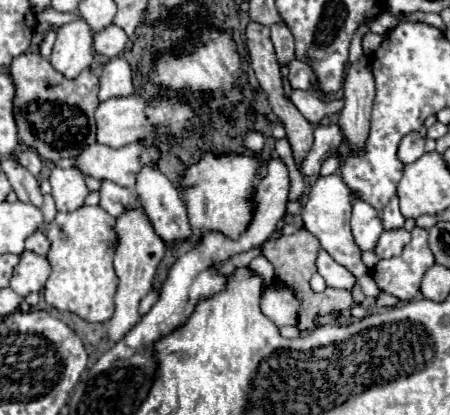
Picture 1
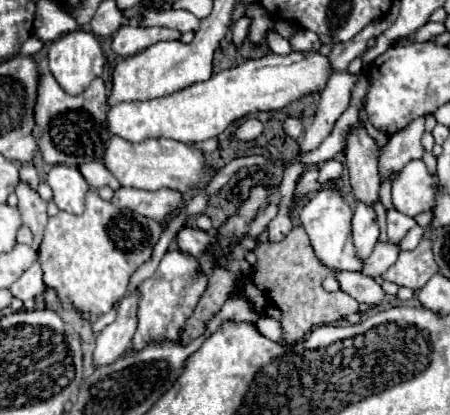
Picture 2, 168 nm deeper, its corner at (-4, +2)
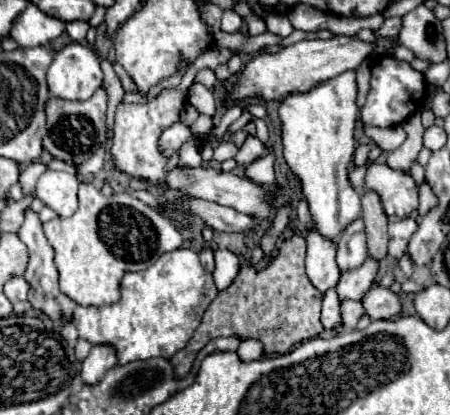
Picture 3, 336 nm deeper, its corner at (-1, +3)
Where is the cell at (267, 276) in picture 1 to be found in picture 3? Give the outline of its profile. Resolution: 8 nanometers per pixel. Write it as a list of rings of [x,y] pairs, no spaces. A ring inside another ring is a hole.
[[[217,249],[217,251],[213,251],[213,255],[215,255],[215,263],[217,263],[217,269],[213,273],[215,285],[219,291],[225,291],[225,289],[229,289],[229,285],[233,285],[240,262],[238,257],[227,250]]]

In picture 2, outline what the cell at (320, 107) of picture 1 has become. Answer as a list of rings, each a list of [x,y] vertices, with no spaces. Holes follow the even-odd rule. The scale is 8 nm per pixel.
[[[270,32],[270,36],[266,38],[266,42],[268,42],[268,48],[270,48],[274,54],[284,56],[284,54],[290,54],[290,52],[292,52],[290,42],[288,42],[288,40],[284,40],[282,36],[278,36],[276,32]]]

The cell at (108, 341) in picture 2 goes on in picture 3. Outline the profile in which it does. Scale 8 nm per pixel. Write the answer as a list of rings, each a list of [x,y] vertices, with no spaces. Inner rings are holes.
[[[95,345],[81,363],[81,379],[85,385],[95,385],[101,377],[117,365],[117,355],[111,345]]]

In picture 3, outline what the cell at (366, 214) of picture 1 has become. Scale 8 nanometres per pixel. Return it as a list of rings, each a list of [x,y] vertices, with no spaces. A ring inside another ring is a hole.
[[[355,219],[341,235],[337,243],[337,265],[341,271],[357,269],[367,259],[367,241],[363,219]]]

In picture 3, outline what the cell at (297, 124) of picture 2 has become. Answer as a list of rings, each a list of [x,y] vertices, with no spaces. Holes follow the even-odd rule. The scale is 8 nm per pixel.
[[[345,71],[329,81],[321,81],[307,93],[289,93],[279,105],[285,161],[301,181],[301,191],[313,217],[313,229],[333,243],[337,243],[337,237],[345,227],[361,215],[361,195],[349,183],[349,165],[353,163],[355,153],[353,127],[357,113],[355,71]]]

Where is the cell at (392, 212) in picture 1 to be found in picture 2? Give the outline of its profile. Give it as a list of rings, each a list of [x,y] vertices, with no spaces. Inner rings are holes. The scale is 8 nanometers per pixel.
[[[390,208],[386,214],[386,224],[388,224],[388,238],[392,242],[400,242],[416,222],[414,222],[414,218],[400,214],[396,208]]]

